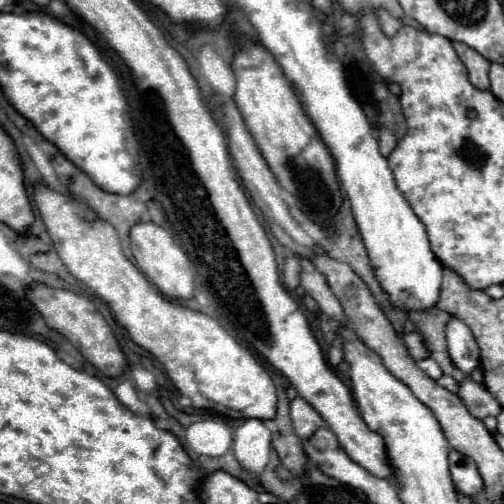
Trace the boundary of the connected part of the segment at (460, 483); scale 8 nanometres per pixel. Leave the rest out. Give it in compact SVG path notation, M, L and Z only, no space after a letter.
M452 449L448 459L450 459L452 481L454 481L458 491L472 497L472 495L476 495L478 491L484 489L484 481L482 481L480 473L478 473L478 467L470 457L466 457L466 455Z

